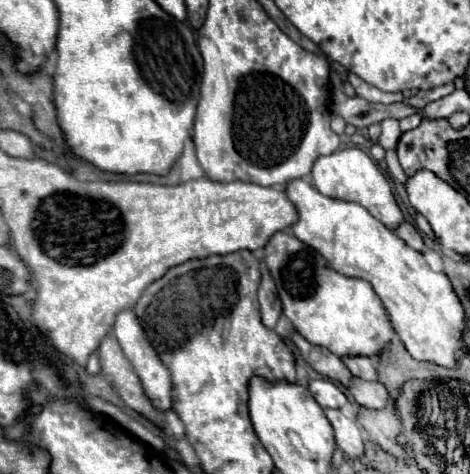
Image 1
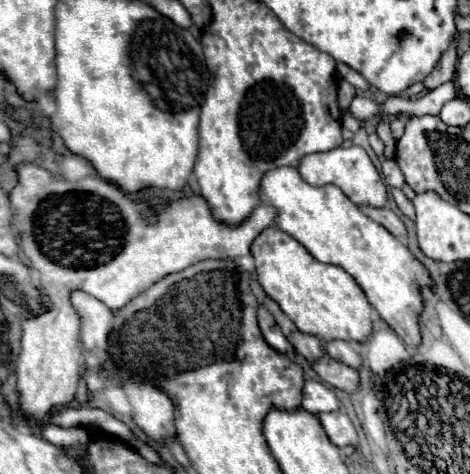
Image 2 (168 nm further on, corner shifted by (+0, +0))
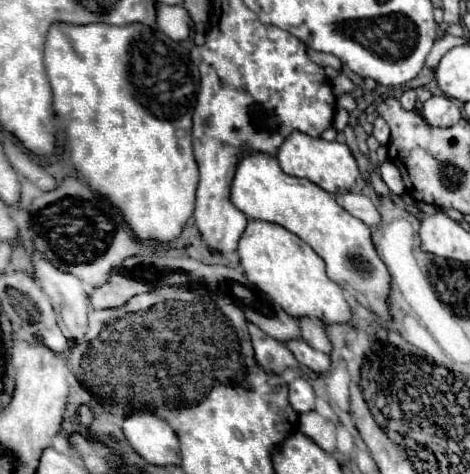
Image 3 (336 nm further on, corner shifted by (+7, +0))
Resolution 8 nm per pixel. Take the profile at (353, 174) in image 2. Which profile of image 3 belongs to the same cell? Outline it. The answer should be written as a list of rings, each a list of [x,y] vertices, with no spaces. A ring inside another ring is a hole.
[[[295,130],[279,146],[275,158],[277,158],[277,162],[285,174],[307,178],[331,194],[333,192],[363,192],[363,188],[365,188],[365,180],[361,178],[357,162],[351,156],[347,144],[327,142],[323,138],[313,138],[305,132]]]

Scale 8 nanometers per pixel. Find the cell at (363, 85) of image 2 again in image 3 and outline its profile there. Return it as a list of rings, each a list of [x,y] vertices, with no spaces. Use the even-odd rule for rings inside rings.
[[[307,48],[307,54],[309,54],[309,58],[315,62],[315,64],[319,64],[319,66],[331,66],[331,68],[337,68],[337,70],[341,70],[341,62],[339,62],[339,58],[337,56],[333,56],[333,54],[323,54],[323,52],[315,52],[315,50],[309,50]]]

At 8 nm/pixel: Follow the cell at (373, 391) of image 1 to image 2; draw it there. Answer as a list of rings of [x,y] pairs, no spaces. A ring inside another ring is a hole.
[[[322,356],[316,364],[312,364],[312,368],[324,382],[348,394],[356,392],[360,386],[358,372],[354,368],[348,368],[346,364],[340,364],[338,360],[332,360],[330,356]]]

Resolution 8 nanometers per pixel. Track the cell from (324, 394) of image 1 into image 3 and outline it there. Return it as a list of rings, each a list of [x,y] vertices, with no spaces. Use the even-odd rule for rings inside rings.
[[[295,378],[289,384],[289,402],[297,414],[303,414],[315,408],[315,392],[305,378]]]

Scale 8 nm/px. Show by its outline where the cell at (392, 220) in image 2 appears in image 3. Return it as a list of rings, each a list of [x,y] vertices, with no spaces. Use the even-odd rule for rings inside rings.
[[[343,192],[343,194],[333,194],[335,202],[339,206],[343,206],[351,216],[359,218],[361,222],[365,222],[369,228],[375,228],[377,224],[381,224],[381,214],[377,212],[377,208],[373,206],[373,202],[363,196],[363,194],[355,194],[355,192]]]

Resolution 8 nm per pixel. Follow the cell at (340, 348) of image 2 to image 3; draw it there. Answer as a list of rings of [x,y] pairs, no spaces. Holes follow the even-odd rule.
[[[299,318],[299,328],[301,328],[301,338],[311,346],[311,348],[317,348],[325,354],[331,352],[331,342],[327,340],[327,334],[325,334],[325,328],[319,320],[313,320],[313,318]]]

